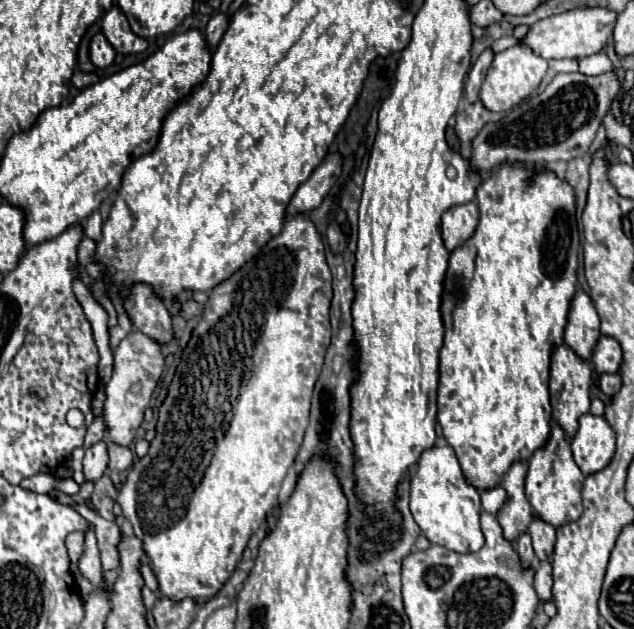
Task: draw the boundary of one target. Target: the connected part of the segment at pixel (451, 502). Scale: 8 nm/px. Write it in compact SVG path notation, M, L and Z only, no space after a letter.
M433 446L421 454L417 468L411 474L409 498L413 520L429 542L459 554L477 552L483 546L483 532L479 528L479 492L467 484L451 446Z

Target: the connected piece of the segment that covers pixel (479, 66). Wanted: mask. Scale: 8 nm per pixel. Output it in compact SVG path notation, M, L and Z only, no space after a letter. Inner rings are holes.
M485 48L481 52L481 56L477 58L477 62L471 66L469 70L469 76L467 76L467 82L465 82L465 98L469 102L477 102L479 98L479 90L481 90L481 84L485 80L485 74L493 62L493 50L491 48Z

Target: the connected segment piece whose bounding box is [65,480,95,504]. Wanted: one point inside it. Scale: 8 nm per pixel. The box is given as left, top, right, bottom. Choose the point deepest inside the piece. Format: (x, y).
(86, 490)

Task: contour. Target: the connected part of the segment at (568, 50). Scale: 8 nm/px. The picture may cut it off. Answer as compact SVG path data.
M575 8L557 16L549 16L537 24L531 26L531 32L527 34L525 40L521 40L523 44L531 46L535 54L551 60L551 58L583 58L583 56L591 56L601 52L611 36L613 36L613 28L615 28L615 20L617 20L617 12L609 10L609 8Z

